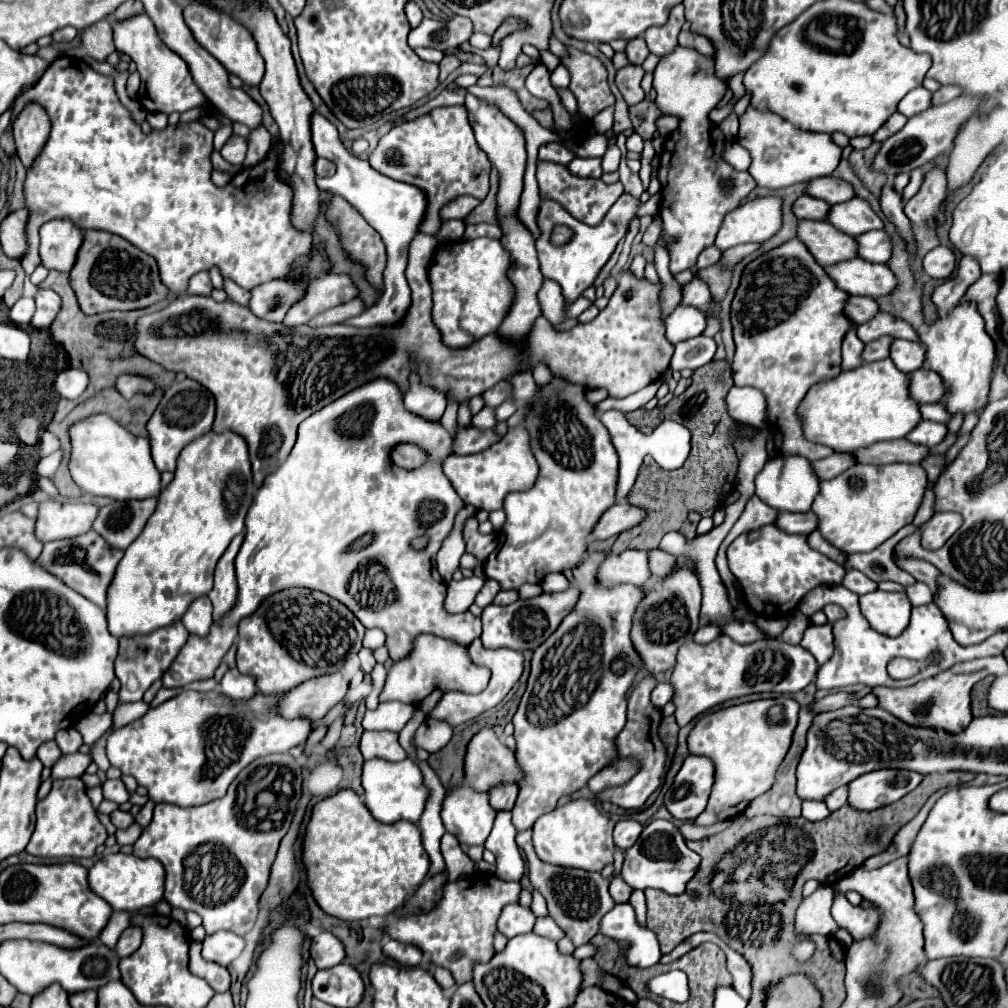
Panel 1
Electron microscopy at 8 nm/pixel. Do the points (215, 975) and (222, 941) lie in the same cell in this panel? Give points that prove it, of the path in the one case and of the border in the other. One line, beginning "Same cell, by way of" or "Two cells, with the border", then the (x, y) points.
Two cells, with the border (202, 941), (203, 958), (211, 962), (216, 962), (221, 966), (227, 967)

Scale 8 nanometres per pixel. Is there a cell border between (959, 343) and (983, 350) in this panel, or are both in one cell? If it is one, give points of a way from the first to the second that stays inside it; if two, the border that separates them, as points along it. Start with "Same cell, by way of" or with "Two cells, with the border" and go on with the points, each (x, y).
Same cell, by way of (969, 333)

